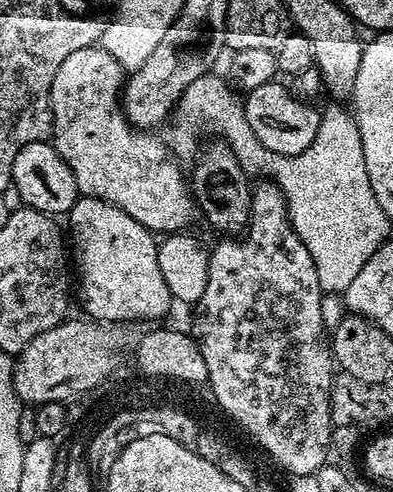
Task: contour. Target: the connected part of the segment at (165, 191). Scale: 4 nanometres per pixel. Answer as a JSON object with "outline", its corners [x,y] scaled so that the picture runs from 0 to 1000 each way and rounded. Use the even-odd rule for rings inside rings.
{"outline":[[[254,93],[193,102],[176,118],[163,118],[142,159],[132,159],[127,177],[127,232],[137,250],[132,291],[173,329],[183,362],[193,362],[201,392],[247,407],[275,411],[316,435],[346,443],[356,459],[394,476],[443,476],[473,455],[483,431],[483,390],[473,384],[473,366],[453,343],[455,327],[438,315],[435,303],[392,278],[382,264],[344,260],[321,244],[310,224],[308,193],[316,177],[316,142],[285,110]]]}

